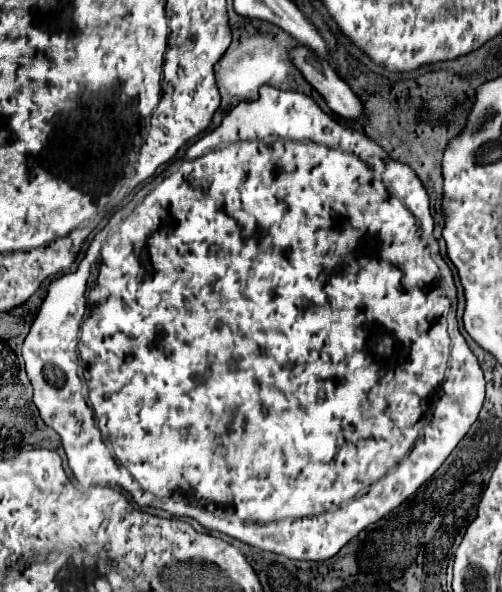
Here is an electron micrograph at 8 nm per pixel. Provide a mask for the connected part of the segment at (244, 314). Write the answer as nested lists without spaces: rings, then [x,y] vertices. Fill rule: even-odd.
[[[268,86],[260,88],[258,100],[236,104],[236,108],[232,108],[224,116],[224,120],[220,122],[220,126],[216,130],[206,132],[194,144],[188,146],[186,156],[180,162],[176,172],[162,178],[140,202],[134,202],[134,204],[128,204],[128,206],[120,208],[110,218],[110,222],[104,226],[104,230],[106,228],[108,228],[108,234],[104,238],[104,244],[94,238],[90,242],[88,250],[84,252],[84,258],[80,260],[78,268],[74,272],[64,274],[62,278],[58,278],[50,284],[48,294],[46,294],[46,298],[44,298],[44,302],[42,302],[42,306],[40,306],[32,326],[30,326],[30,332],[22,342],[22,358],[26,362],[26,372],[28,372],[28,378],[30,378],[32,388],[34,388],[32,402],[36,404],[36,408],[38,408],[42,420],[46,422],[46,426],[50,426],[58,432],[58,436],[62,440],[62,446],[64,446],[64,452],[68,456],[68,466],[70,466],[74,478],[80,482],[80,486],[84,486],[84,488],[100,486],[100,484],[102,486],[118,486],[118,488],[126,490],[128,494],[132,494],[136,504],[166,510],[172,516],[188,516],[188,518],[196,520],[206,530],[226,534],[230,538],[236,538],[236,540],[240,540],[244,544],[250,544],[250,546],[256,546],[260,550],[282,554],[282,556],[292,558],[292,560],[328,560],[342,546],[346,546],[352,538],[356,538],[364,528],[368,528],[368,524],[374,524],[376,520],[384,518],[390,510],[394,510],[410,494],[414,494],[442,466],[442,462],[448,458],[448,454],[456,448],[456,444],[466,436],[470,426],[476,422],[476,418],[482,410],[482,404],[484,404],[484,374],[482,374],[482,368],[478,364],[476,355],[468,348],[465,338],[459,331],[456,319],[457,289],[452,271],[442,258],[438,241],[433,236],[434,220],[430,216],[430,202],[428,202],[428,194],[426,194],[422,182],[418,180],[416,172],[408,164],[392,160],[390,154],[386,150],[382,150],[374,140],[370,140],[366,134],[362,134],[354,126],[342,124],[342,122],[334,120],[332,116],[328,116],[326,112],[322,112],[310,96],[306,96],[302,92],[282,92],[282,90],[268,88]],[[78,360],[82,360],[82,366],[84,366],[84,380],[86,380],[86,386],[88,386],[88,398],[90,398],[92,406],[86,404],[84,394],[82,394],[82,380],[78,378]]]

